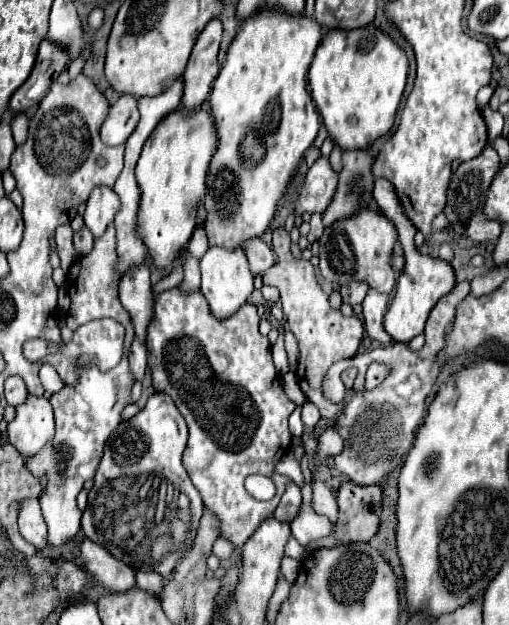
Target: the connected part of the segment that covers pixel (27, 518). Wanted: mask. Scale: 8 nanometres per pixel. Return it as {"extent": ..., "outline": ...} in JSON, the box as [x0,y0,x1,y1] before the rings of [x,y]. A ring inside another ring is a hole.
{"extent":[19,499,47,553],"outline":[[[37,499],[21,501],[21,505],[19,505],[19,533],[27,543],[35,545],[39,553],[45,551],[47,527],[45,527]]]}

